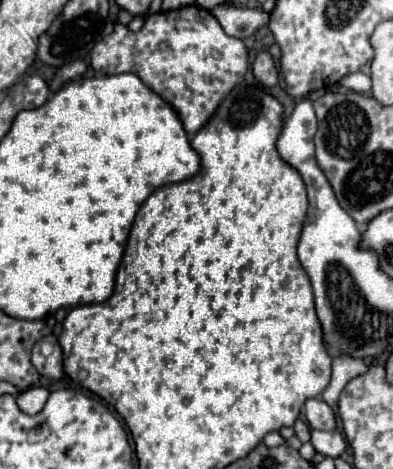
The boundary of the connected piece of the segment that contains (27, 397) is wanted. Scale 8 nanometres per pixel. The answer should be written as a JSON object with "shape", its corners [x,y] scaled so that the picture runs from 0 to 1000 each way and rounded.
{"shape":[[[81,825],[76,834],[51,838],[51,842],[41,846],[41,859],[46,859],[46,868],[56,868],[56,876],[66,876],[71,885],[92,885],[92,881],[112,868],[122,842],[127,842],[122,829],[112,829],[112,825]]]}

